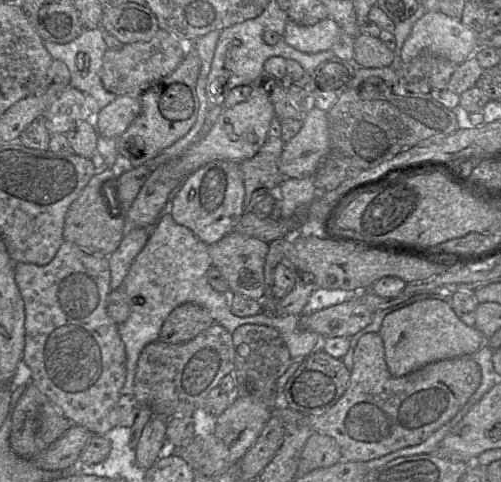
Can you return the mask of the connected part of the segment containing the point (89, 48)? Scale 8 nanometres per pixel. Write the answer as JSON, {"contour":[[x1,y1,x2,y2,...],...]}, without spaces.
{"contour":[[100,27,84,29,79,37,69,43,58,44,43,41,43,44,53,59,61,60,67,65,71,76,70,87,91,95,100,108,107,106,118,98,114,93,107,91,101,81,103,57,109,48,103,39,103,31]]}

